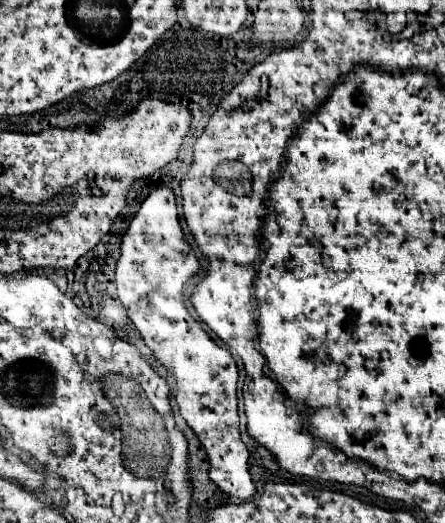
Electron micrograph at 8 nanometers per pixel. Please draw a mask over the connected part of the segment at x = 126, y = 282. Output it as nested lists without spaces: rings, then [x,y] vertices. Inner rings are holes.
[[[157,186],[143,200],[121,238],[121,256],[115,268],[117,298],[155,358],[173,372],[179,412],[207,450],[209,478],[221,492],[249,500],[255,494],[255,484],[247,468],[249,450],[239,434],[237,364],[229,350],[217,346],[189,316],[183,304],[183,288],[197,272],[199,260],[183,236],[175,194],[169,186]]]

